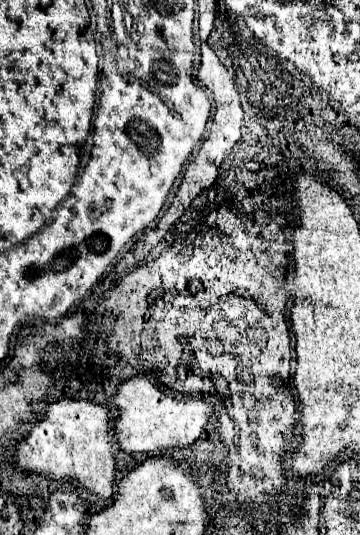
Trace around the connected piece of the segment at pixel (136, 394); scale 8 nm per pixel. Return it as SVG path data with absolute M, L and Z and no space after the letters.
M137 374L125 380L115 396L115 438L125 454L149 454L165 448L187 448L203 432L213 406L205 400L175 398L171 392L165 394L155 382L153 374Z

